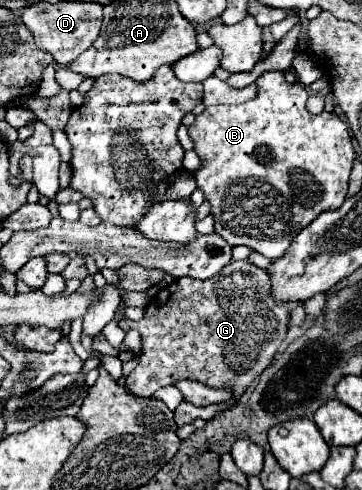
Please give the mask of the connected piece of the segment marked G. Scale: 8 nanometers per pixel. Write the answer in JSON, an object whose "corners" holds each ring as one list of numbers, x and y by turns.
{"corners":[[251,261,229,263,219,275,199,281,191,277,179,277,171,285,163,287,147,305,141,321,121,319,119,327,123,331,137,329,143,339,143,353,139,355,139,365,127,377,127,387,141,397,151,397,157,389,165,385,175,385,181,379,199,381,213,389,231,389,231,399,223,403,213,403,209,407,195,407,193,403,181,401,175,409,175,423,179,427,193,423,197,417,209,421,221,411,233,407,261,377,261,373,271,365,273,357,281,351,283,341,289,331,289,303,279,301,271,295,271,277,265,269,255,267]]}

